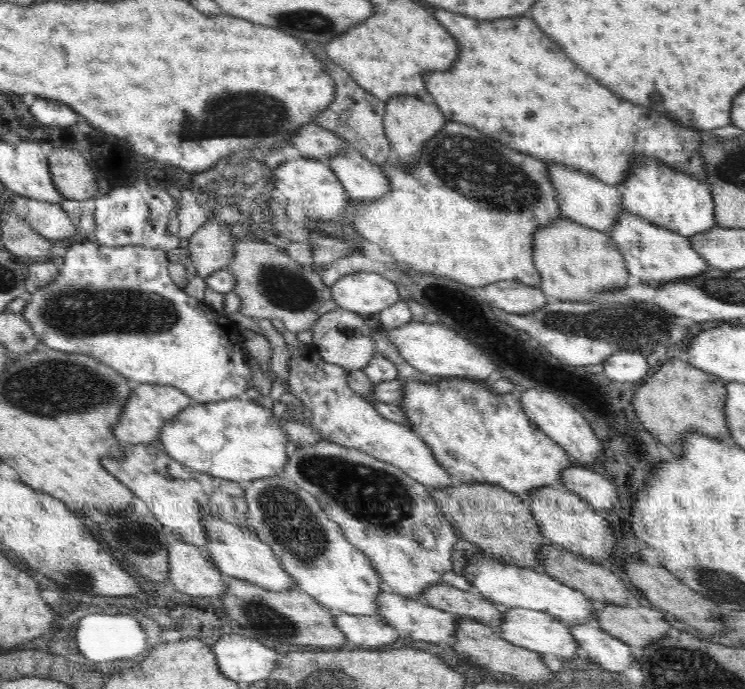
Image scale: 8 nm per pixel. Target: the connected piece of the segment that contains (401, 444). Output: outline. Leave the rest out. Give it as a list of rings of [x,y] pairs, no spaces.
[[[290,345],[287,351],[289,353],[287,362],[290,370],[290,376],[287,379],[289,382],[287,398],[292,398],[294,402],[308,414],[307,422],[320,433],[321,440],[328,440],[329,442],[334,442],[344,447],[364,451],[380,461],[401,468],[408,476],[421,482],[429,489],[448,488],[448,486],[455,486],[458,483],[457,479],[450,475],[448,471],[444,470],[444,467],[438,464],[436,457],[433,456],[432,450],[429,449],[428,444],[424,443],[424,440],[418,433],[414,432],[414,430],[410,430],[406,425],[384,418],[375,410],[372,403],[369,403],[365,397],[361,397],[349,388],[348,369],[332,363],[325,363],[322,368],[318,364],[310,361],[310,357],[306,357],[307,360],[303,364],[300,361],[300,356],[303,353],[307,353],[308,349],[306,348],[302,349],[301,347]]]

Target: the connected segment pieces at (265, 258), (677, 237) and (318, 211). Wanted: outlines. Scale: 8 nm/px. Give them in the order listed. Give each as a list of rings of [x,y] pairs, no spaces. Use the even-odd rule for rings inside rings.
[[[241,231],[236,237],[232,262],[226,268],[236,277],[234,291],[242,301],[239,311],[256,321],[278,318],[286,331],[295,334],[310,330],[318,323],[320,316],[339,309],[337,302],[332,299],[331,287],[324,284],[320,273],[310,265],[294,261],[272,241],[260,241]]]
[[[624,210],[620,212],[616,224],[610,228],[608,235],[624,256],[629,274],[636,276],[644,284],[660,286],[666,282],[678,282],[678,280],[686,280],[702,274],[712,267],[698,254],[698,251],[692,249],[688,237],[662,228]]]
[[[300,157],[280,164],[271,170],[276,194],[288,203],[297,203],[312,219],[338,223],[344,219],[344,212],[351,201],[348,191],[329,166],[316,159]]]

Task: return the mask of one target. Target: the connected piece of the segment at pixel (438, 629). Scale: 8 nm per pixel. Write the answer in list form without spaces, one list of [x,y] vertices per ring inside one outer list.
[[[384,590],[376,598],[378,617],[394,628],[405,631],[414,640],[448,642],[456,634],[457,615],[444,612],[432,605],[424,605],[415,598]]]

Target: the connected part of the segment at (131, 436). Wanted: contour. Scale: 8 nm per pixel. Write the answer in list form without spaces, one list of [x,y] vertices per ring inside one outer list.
[[[150,383],[137,384],[133,394],[128,396],[128,403],[120,414],[120,420],[112,426],[112,433],[117,436],[118,442],[123,447],[136,444],[151,445],[159,440],[160,428],[164,424],[195,404],[194,399],[178,388]]]

